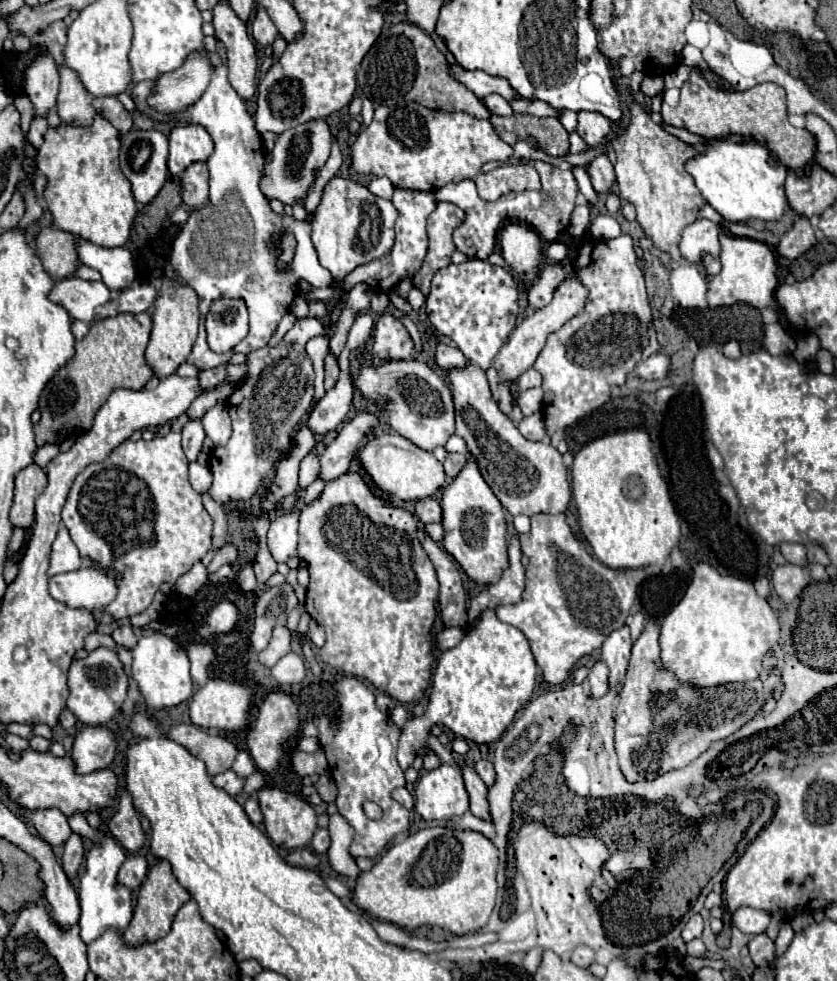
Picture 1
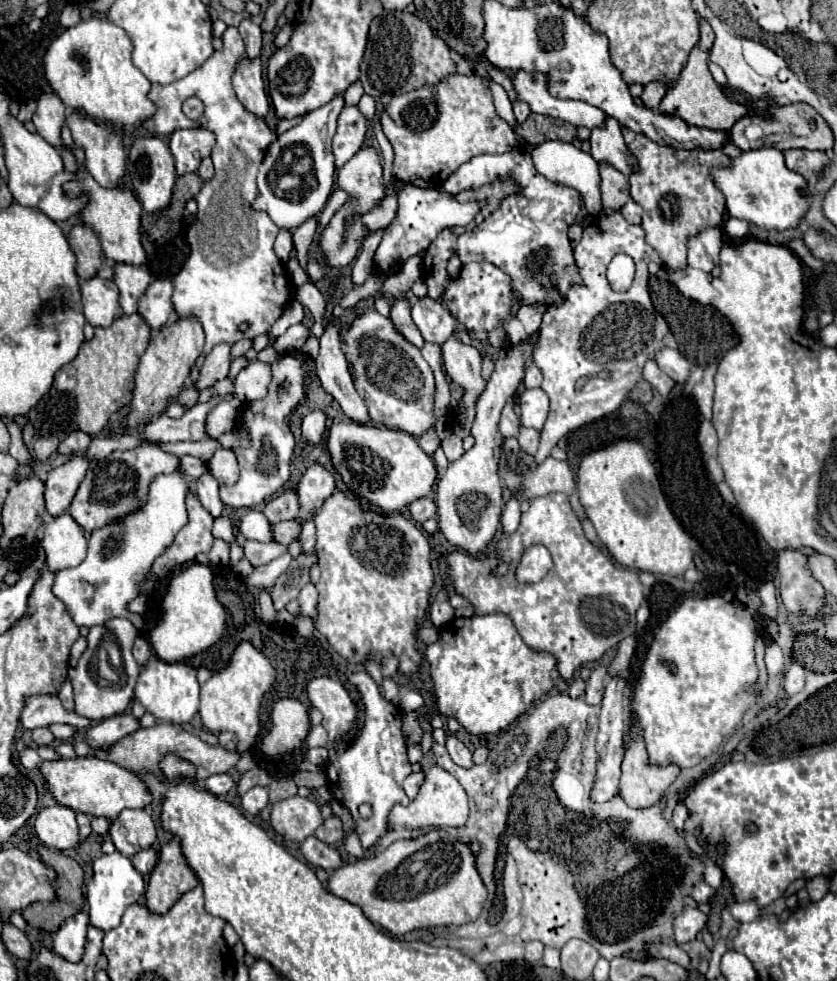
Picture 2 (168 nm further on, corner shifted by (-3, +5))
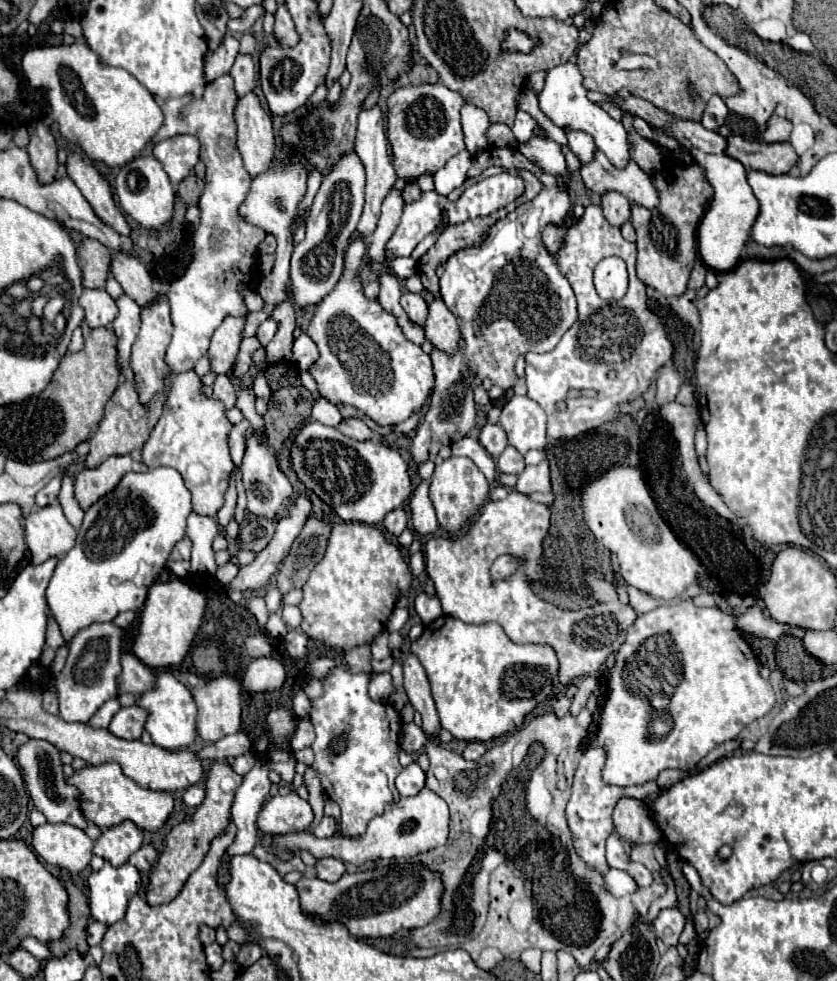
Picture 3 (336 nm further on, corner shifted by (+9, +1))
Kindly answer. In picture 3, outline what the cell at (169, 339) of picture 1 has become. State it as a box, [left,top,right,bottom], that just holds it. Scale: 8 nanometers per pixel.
[86,379,160,467]

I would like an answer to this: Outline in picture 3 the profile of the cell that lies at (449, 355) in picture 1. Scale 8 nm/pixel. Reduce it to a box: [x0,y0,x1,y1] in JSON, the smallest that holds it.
[400,291,428,325]

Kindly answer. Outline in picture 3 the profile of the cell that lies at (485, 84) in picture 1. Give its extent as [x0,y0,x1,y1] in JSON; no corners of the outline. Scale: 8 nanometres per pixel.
[538,57,632,169]

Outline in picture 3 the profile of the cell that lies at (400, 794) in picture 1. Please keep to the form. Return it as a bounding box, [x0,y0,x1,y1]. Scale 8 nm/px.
[396,761,426,797]

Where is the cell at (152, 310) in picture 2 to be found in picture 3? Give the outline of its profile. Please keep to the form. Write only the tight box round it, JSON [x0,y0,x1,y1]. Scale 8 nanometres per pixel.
[132,295,234,517]

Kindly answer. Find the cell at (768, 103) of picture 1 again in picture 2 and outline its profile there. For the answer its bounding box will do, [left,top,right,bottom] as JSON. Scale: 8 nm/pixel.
[660,19,776,131]

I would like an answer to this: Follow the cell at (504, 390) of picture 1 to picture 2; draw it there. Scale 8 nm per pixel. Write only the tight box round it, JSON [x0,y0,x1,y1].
[498,403,518,437]

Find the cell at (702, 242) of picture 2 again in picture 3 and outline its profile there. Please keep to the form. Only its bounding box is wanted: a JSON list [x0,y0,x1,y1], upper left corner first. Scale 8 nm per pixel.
[688,265,706,289]

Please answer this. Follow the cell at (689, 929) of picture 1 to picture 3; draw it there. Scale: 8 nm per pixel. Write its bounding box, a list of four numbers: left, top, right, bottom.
[654,907,686,945]

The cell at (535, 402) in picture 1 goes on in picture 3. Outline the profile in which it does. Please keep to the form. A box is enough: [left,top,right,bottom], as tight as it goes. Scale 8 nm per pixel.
[498,395,546,455]

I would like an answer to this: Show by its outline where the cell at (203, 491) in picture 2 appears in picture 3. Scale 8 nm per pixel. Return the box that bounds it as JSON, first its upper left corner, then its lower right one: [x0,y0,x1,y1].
[186,513,218,575]

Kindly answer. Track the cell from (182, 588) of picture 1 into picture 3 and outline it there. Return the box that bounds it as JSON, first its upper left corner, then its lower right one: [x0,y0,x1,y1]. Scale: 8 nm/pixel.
[168,561,191,579]

